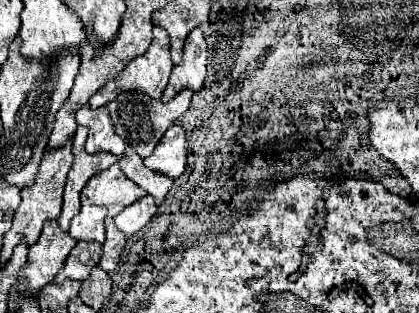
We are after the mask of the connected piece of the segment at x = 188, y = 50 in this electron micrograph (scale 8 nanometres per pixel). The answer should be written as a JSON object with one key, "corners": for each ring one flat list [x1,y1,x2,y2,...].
{"corners":[[196,28,188,34,186,44,184,44,184,58,178,66,172,68,170,74,170,84,164,90,162,100,170,100,174,98,180,90,188,88,192,92,200,90,206,78,206,42,202,36,202,30]]}

